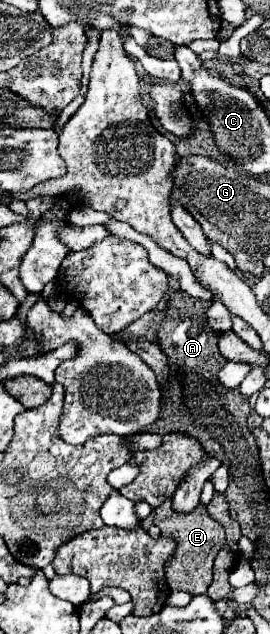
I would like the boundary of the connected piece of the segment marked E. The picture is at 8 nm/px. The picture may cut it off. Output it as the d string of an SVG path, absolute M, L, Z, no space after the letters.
M167 499L167 503L157 507L153 513L155 525L161 529L161 535L167 535L177 543L175 553L165 563L165 579L169 589L187 591L191 595L205 595L213 579L213 559L219 553L219 547L225 539L223 527L219 527L219 523L215 523L207 515L205 507L197 507L191 515L175 515L175 511L171 511L171 499Z

